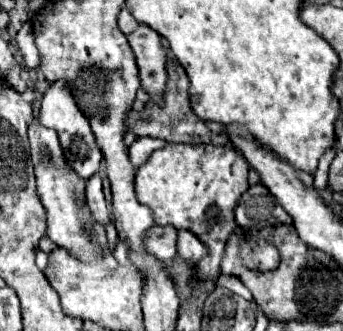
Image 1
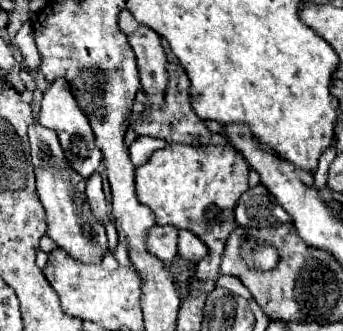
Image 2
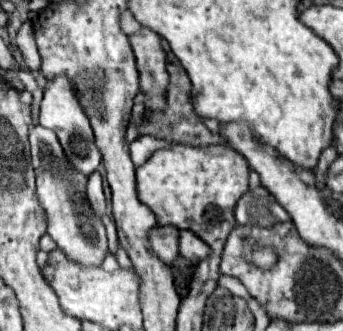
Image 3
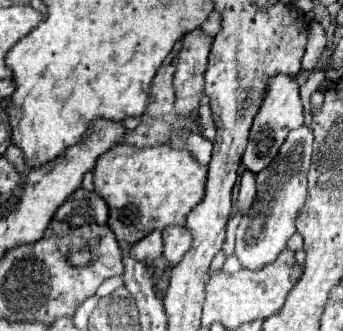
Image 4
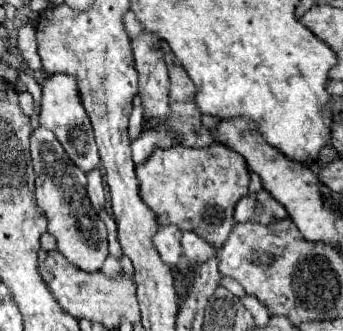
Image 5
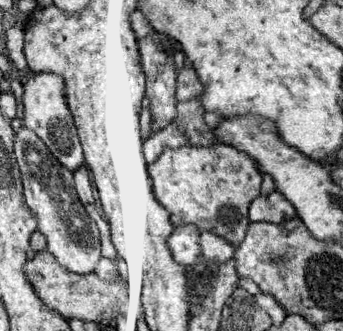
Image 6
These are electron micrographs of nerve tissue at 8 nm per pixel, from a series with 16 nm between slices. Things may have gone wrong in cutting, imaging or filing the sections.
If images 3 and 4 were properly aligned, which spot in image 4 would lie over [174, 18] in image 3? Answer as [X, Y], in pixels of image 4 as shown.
[168, 18]

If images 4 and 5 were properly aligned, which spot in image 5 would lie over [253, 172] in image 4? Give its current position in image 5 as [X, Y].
[89, 172]

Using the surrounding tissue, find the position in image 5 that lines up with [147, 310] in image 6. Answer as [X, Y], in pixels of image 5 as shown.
[142, 310]

